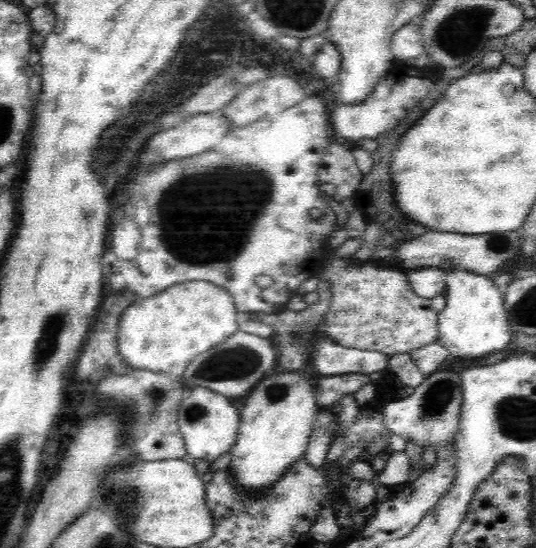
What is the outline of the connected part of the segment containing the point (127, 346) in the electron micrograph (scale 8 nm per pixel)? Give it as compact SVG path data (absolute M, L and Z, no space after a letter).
M202 280L180 282L152 298L138 298L136 304L126 308L120 316L116 340L118 354L134 370L152 370L158 374L170 372L178 378L196 356L234 336L240 330L238 322L238 308L226 290Z

